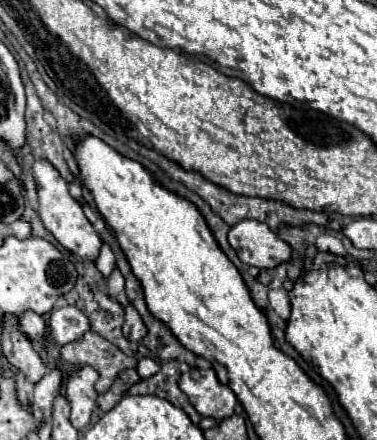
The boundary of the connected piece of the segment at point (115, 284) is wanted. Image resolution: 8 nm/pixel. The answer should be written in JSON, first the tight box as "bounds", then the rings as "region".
{"bounds":[107,266,125,298],"region":[[[117,266],[113,268],[111,276],[107,278],[107,286],[109,286],[109,296],[111,296],[111,298],[117,298],[117,294],[123,292],[123,288],[125,288],[125,278],[121,276],[121,272],[119,272]]]}

